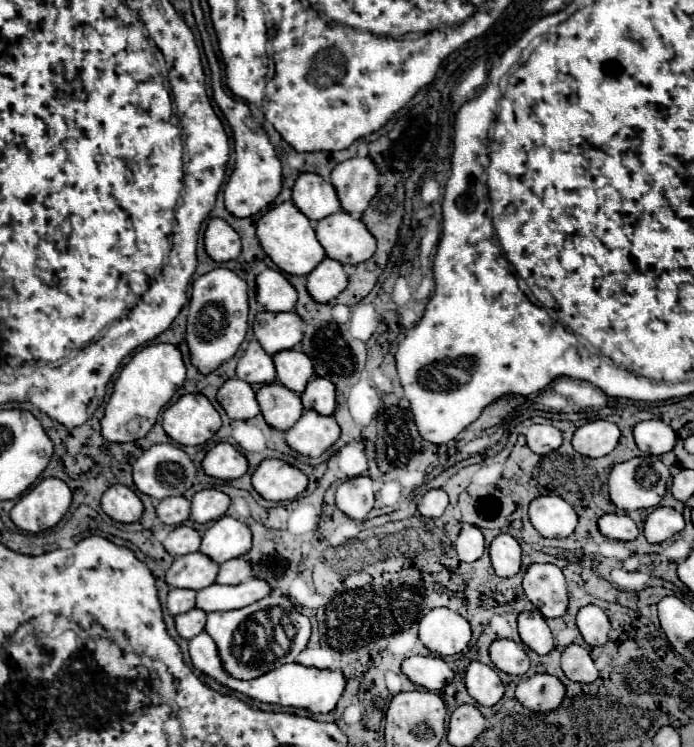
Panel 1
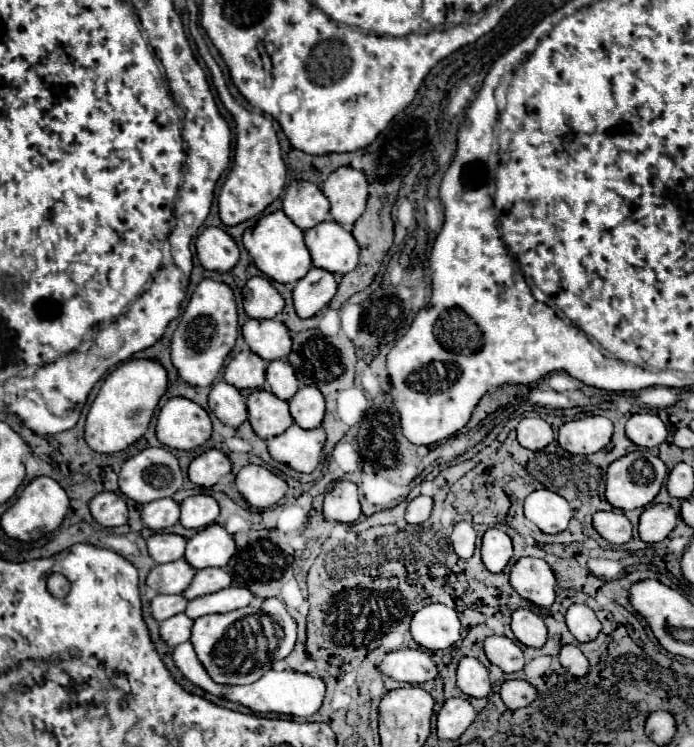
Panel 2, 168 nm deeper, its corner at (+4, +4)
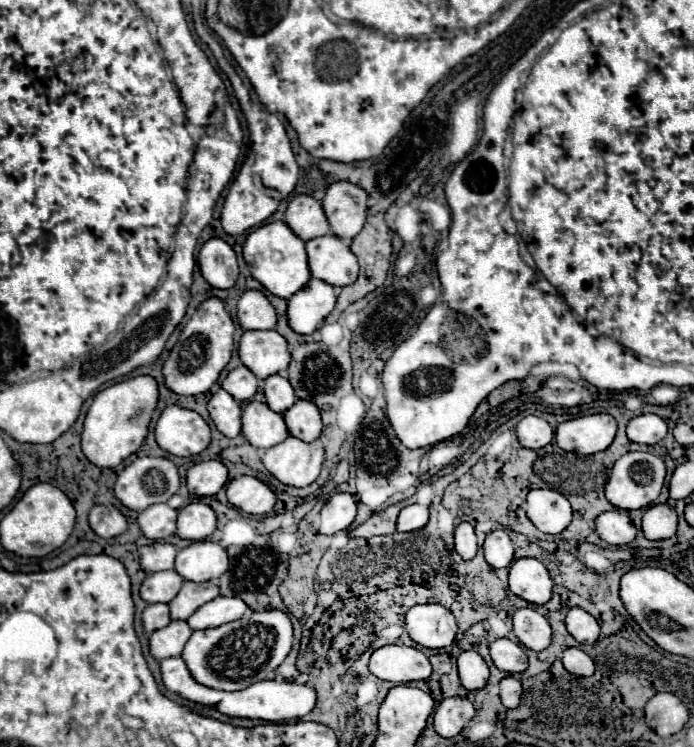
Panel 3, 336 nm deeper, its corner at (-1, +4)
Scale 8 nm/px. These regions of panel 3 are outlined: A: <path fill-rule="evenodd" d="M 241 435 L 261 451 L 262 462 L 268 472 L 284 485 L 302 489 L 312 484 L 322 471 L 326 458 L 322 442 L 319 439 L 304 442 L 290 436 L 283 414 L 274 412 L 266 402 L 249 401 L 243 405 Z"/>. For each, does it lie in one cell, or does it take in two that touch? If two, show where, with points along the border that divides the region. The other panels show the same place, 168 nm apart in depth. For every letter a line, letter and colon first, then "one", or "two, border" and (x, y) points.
A: two, border (289, 436), (275, 444), (261, 451)

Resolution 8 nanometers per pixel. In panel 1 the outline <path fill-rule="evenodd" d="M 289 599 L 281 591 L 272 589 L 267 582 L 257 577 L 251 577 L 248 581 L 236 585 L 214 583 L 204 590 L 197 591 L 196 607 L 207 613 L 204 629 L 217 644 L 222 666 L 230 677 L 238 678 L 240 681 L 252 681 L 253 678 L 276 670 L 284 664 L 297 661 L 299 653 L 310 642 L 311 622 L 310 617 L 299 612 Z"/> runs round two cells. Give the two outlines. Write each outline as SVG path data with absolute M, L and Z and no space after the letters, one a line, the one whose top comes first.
M257 577L236 585L214 583L197 591L196 607L205 613L235 610L249 606L271 593L271 586Z
M272 589L265 598L235 610L207 613L205 630L217 644L222 666L230 677L252 681L284 664L297 661L311 636L310 617L295 608L290 598Z

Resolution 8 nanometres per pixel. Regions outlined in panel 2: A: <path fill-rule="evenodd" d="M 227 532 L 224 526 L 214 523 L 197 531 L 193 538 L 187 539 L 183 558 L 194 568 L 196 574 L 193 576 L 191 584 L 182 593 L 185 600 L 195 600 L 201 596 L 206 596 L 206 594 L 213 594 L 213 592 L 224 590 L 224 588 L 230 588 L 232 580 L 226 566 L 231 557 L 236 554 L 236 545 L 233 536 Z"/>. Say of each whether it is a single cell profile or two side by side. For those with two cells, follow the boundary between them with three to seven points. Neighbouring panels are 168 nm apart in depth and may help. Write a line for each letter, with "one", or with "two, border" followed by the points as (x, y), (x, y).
A: two, border (225, 569), (223, 567), (205, 567), (196, 571)

